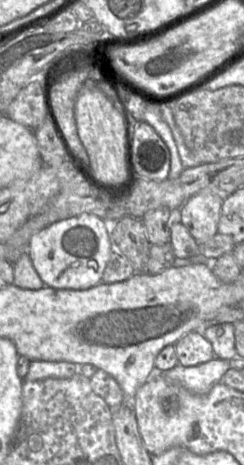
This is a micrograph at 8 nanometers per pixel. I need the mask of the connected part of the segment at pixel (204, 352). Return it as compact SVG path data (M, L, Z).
M201 331L184 335L174 347L178 364L185 367L203 364L215 357L212 344L204 338Z

